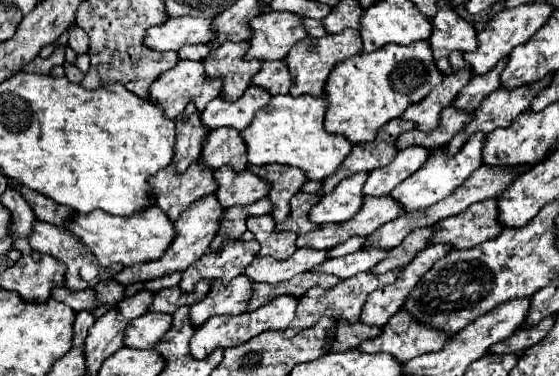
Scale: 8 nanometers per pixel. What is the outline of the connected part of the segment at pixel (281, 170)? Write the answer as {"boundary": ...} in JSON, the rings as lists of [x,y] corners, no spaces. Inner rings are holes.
{"boundary":[[[249,164],[247,170],[271,184],[271,190],[267,194],[267,198],[275,206],[271,216],[275,218],[275,222],[283,222],[283,218],[289,216],[291,196],[297,194],[301,190],[301,186],[305,184],[305,180],[307,180],[305,174],[299,168],[275,166],[275,164],[267,164],[267,166],[251,166]]]}

